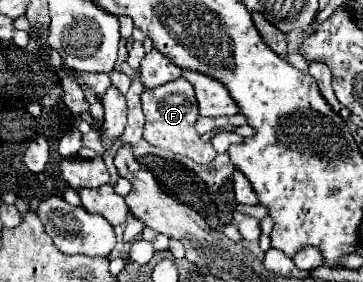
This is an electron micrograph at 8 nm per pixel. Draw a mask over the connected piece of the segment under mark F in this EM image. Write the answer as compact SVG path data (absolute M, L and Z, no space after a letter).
M184 78L172 80L164 86L156 86L152 90L142 90L142 110L146 116L146 126L144 126L144 138L154 144L160 146L164 150L172 150L178 154L184 154L188 158L192 158L194 162L206 164L216 156L216 150L212 148L212 144L202 142L200 134L194 128L194 120L198 116L198 108L196 108L196 98L194 98L194 90L192 84Z

